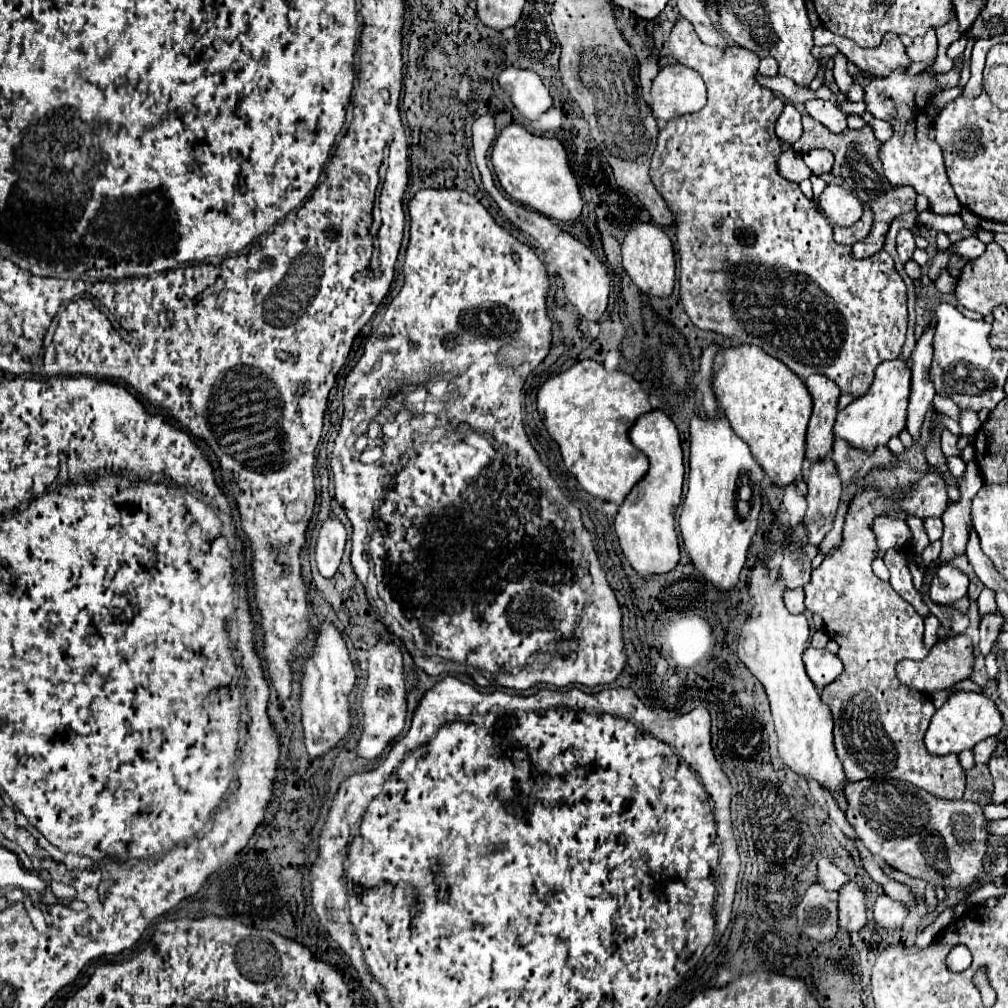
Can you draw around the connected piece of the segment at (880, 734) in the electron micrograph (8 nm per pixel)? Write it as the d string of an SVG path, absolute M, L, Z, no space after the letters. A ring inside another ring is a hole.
M863 490L861 494L857 494L845 516L841 546L833 554L829 554L819 568L813 570L811 582L805 586L805 606L807 610L823 618L825 632L829 634L831 640L837 640L841 646L837 656L843 660L845 666L843 674L835 682L823 688L821 700L833 712L835 750L849 782L863 780L867 776L877 778L883 772L883 776L887 778L909 782L917 788L927 790L937 798L959 800L965 790L965 772L959 766L957 754L947 754L947 756L929 754L923 742L929 720L935 714L931 696L899 684L895 676L895 664L899 660L909 656L927 656L927 650L923 648L923 618L913 610L913 606L907 600L903 600L891 588L889 582L881 582L871 570L877 544L873 532L869 530L869 524L873 522L873 518L881 514L885 514L885 502L877 490Z

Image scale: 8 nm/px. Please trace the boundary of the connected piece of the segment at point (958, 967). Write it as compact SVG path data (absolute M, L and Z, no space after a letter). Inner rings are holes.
M964 945L954 947L946 958L946 964L952 972L962 972L972 963L972 955Z

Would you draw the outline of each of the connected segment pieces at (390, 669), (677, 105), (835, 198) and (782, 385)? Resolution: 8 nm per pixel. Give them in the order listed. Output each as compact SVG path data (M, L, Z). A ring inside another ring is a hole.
M379 640L373 648L367 652L367 684L361 698L361 710L363 710L363 732L361 740L355 748L355 754L365 760L373 760L379 756L385 746L401 734L405 728L405 686L403 686L403 656L397 644Z
M671 64L655 76L651 98L653 116L657 120L671 120L701 110L707 102L707 90L699 72L683 64Z
M829 184L825 188L825 192L819 196L819 206L831 224L843 228L853 226L863 214L863 204L837 184Z
M741 344L733 348L725 348L723 352L723 366L713 372L713 392L727 416L735 434L749 444L753 458L759 462L763 472L773 480L773 484L785 488L797 478L801 478L801 466L805 460L805 430L811 416L811 396L807 386L801 378L795 378L783 362L771 358L763 348L755 344Z

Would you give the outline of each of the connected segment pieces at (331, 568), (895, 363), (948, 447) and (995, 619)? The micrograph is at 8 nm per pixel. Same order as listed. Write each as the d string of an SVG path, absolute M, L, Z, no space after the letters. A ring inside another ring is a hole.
M327 518L319 530L315 556L317 556L317 568L323 576L331 578L341 562L343 548L345 548L345 526L339 518Z
M889 360L877 366L875 380L863 398L853 400L847 408L837 414L835 436L849 442L867 454L873 454L877 446L885 446L893 436L899 436L905 428L907 416L907 394L911 388L911 368L903 360Z
M947 428L941 432L941 450L945 456L959 456L961 450L957 450L957 436L951 434Z
M999 612L995 614L987 614L983 620L981 620L981 626L979 626L979 634L981 634L981 640L979 640L979 650L983 656L987 656L991 652L991 646L993 642L997 640L997 632L999 632L999 626L1003 622L1003 616Z

